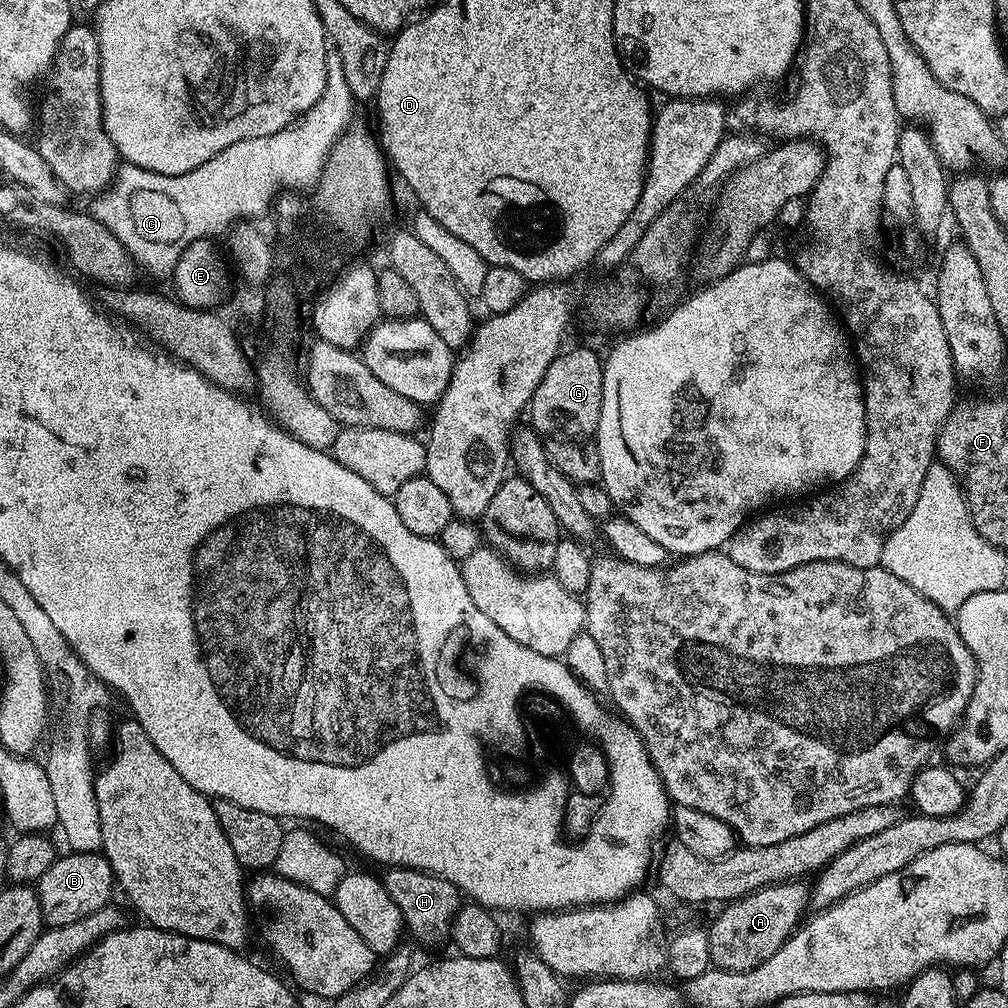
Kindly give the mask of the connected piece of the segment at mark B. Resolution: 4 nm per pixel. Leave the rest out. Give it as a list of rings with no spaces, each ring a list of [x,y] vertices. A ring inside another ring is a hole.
[[[69,851],[67,855],[57,855],[50,870],[46,870],[40,875],[38,881],[44,923],[49,928],[78,922],[78,918],[86,918],[86,914],[94,914],[94,910],[102,910],[113,899],[112,867],[103,854]]]

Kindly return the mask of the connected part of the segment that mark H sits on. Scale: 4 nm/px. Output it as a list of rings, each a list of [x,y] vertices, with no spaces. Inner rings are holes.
[[[389,867],[382,879],[386,886],[386,894],[394,898],[394,906],[404,919],[407,935],[413,936],[424,948],[436,948],[439,944],[448,944],[452,938],[452,923],[462,903],[462,894],[450,882],[419,872],[413,868]]]

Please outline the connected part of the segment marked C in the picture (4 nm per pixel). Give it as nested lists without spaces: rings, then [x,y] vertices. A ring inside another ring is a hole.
[[[337,49],[328,51],[327,74],[322,98],[318,98],[318,102],[314,102],[314,106],[310,106],[310,110],[306,110],[306,114],[302,114],[295,124],[278,130],[278,134],[266,134],[266,138],[246,138],[242,142],[234,142],[234,146],[226,146],[222,154],[214,154],[210,162],[202,162],[202,166],[186,174],[158,174],[127,162],[121,163],[117,167],[114,183],[91,201],[90,213],[113,232],[143,271],[145,268],[148,272],[167,277],[174,272],[183,251],[195,240],[216,238],[219,232],[227,233],[239,221],[264,216],[275,205],[282,190],[311,189],[320,179],[332,147],[348,131],[353,123],[352,111],[358,107],[350,85],[346,83],[346,70],[342,69],[342,58]]]

